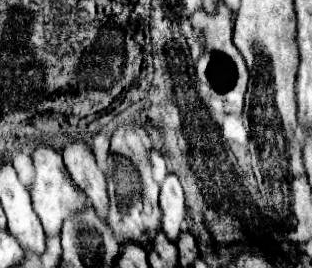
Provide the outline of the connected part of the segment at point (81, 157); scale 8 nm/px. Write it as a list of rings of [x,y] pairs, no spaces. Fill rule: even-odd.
[[[83,140],[67,142],[63,146],[63,160],[65,160],[65,166],[67,166],[71,178],[87,194],[87,198],[93,204],[99,218],[107,220],[109,198],[107,198],[105,174],[97,166],[97,160],[95,160],[91,148]]]

